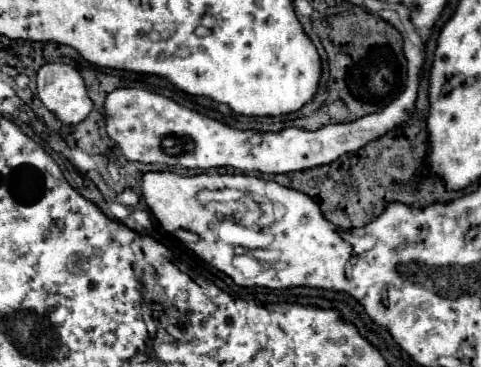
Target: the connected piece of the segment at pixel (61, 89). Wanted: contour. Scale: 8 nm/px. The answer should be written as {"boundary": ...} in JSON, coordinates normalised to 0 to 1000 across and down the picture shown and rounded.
{"boundary":[[[96,172],[83,183],[79,259],[129,335],[166,335],[195,297],[166,199],[146,177]]]}

